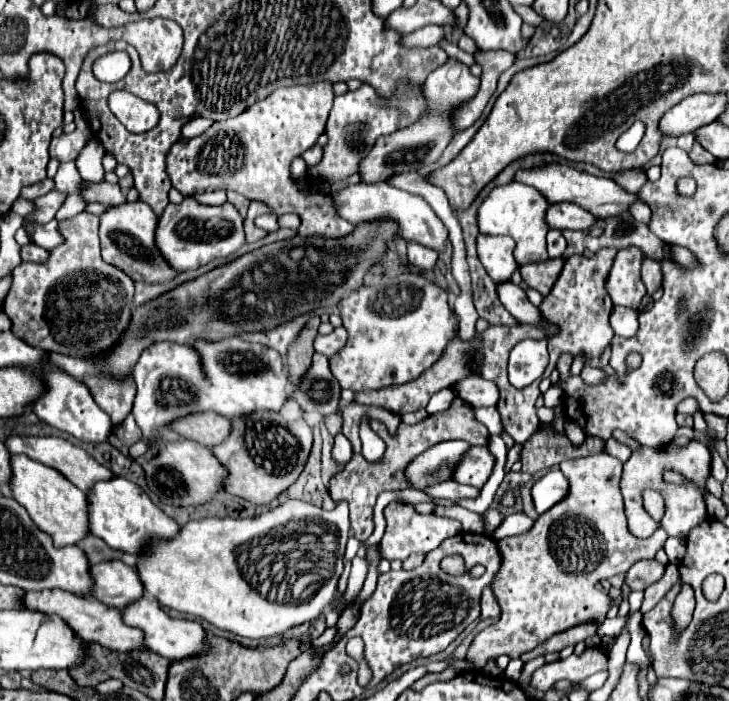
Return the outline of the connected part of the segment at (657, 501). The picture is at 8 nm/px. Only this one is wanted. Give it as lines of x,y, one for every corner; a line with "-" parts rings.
645,490
645,492
643,492
643,504
645,504
645,510
647,510
657,522
663,518
663,506
665,506
665,502
663,502
661,496
657,496
655,490

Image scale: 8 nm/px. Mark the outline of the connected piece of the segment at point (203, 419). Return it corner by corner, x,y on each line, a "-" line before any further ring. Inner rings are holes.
195,412
181,416
173,420
169,428
207,448
221,444
221,440
229,436
229,420
217,412

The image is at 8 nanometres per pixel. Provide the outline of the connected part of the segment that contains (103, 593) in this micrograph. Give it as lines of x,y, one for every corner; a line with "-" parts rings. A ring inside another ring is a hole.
121,560
91,564
89,574
93,578
93,586
89,590
91,598
103,602
109,608
121,610
143,594
137,570

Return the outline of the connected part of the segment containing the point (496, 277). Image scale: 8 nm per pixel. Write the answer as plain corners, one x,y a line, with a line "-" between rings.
477,236
477,254
481,264
493,282
507,282
511,274
517,270
517,262
513,258
513,240
505,236

